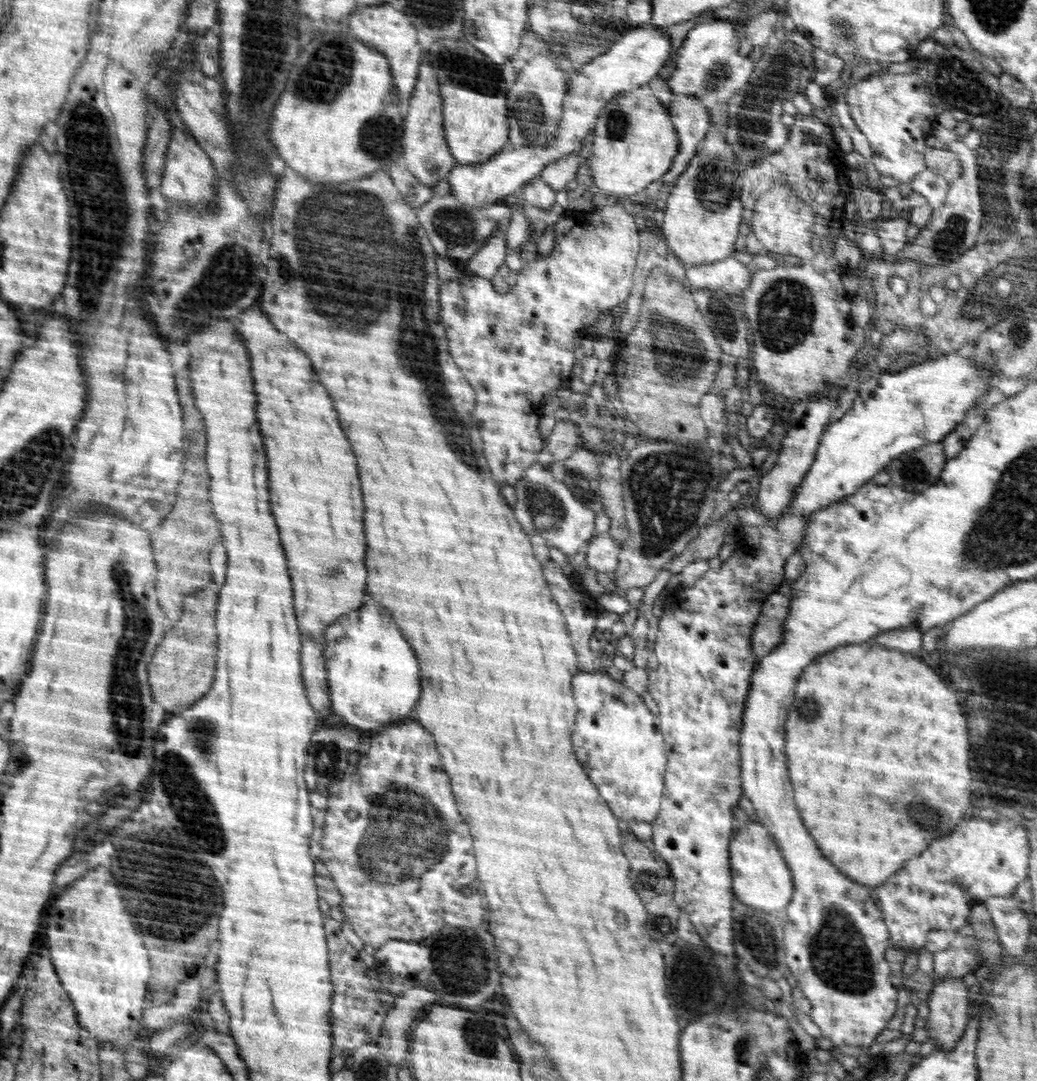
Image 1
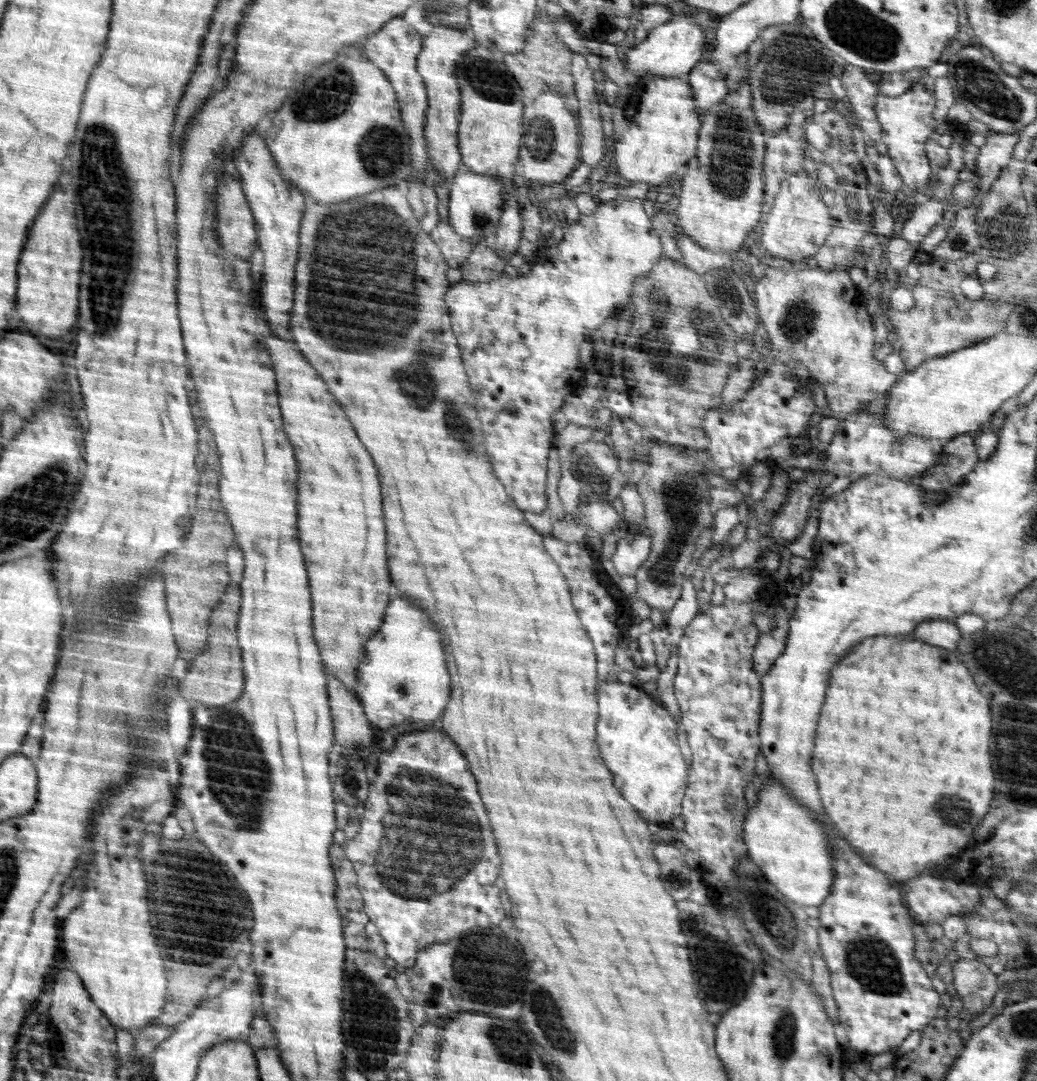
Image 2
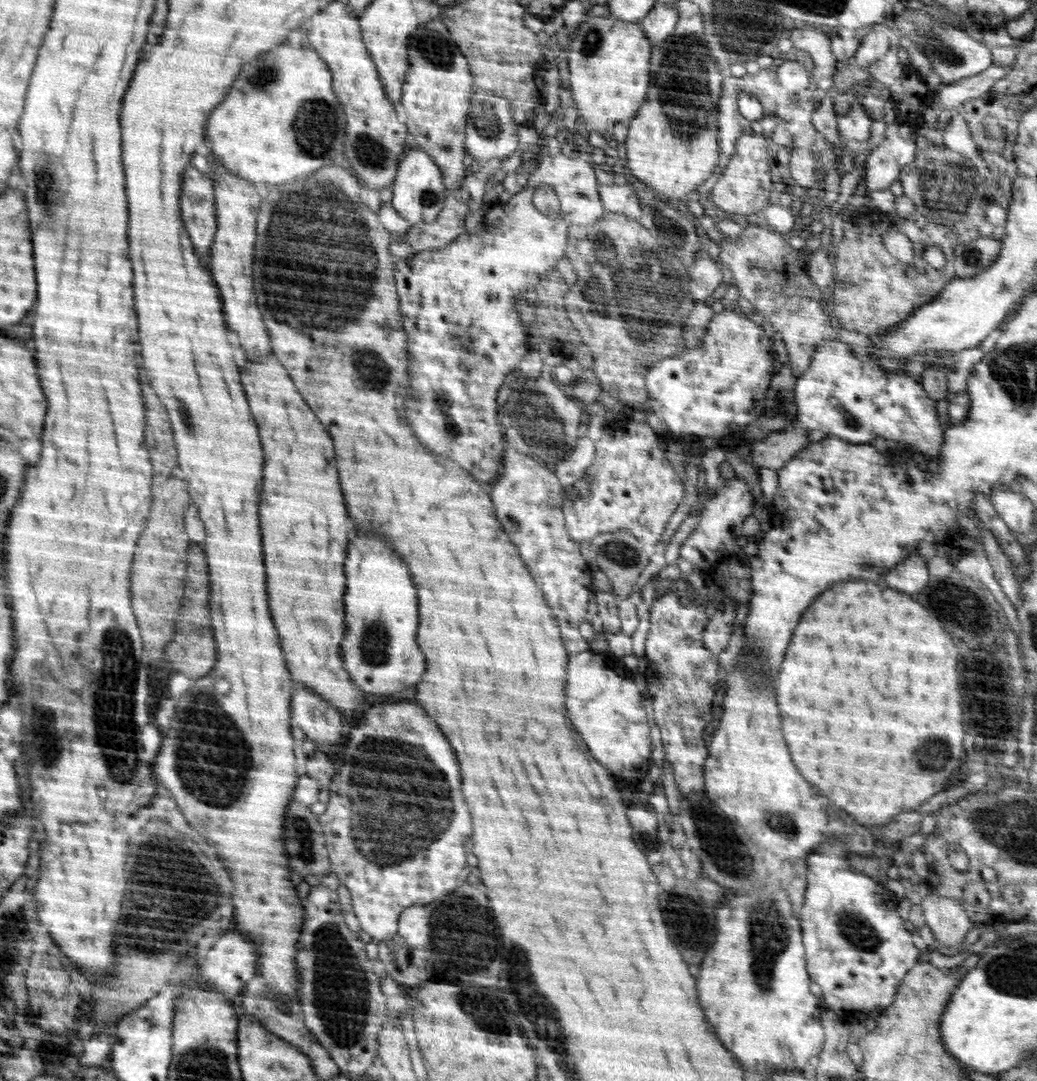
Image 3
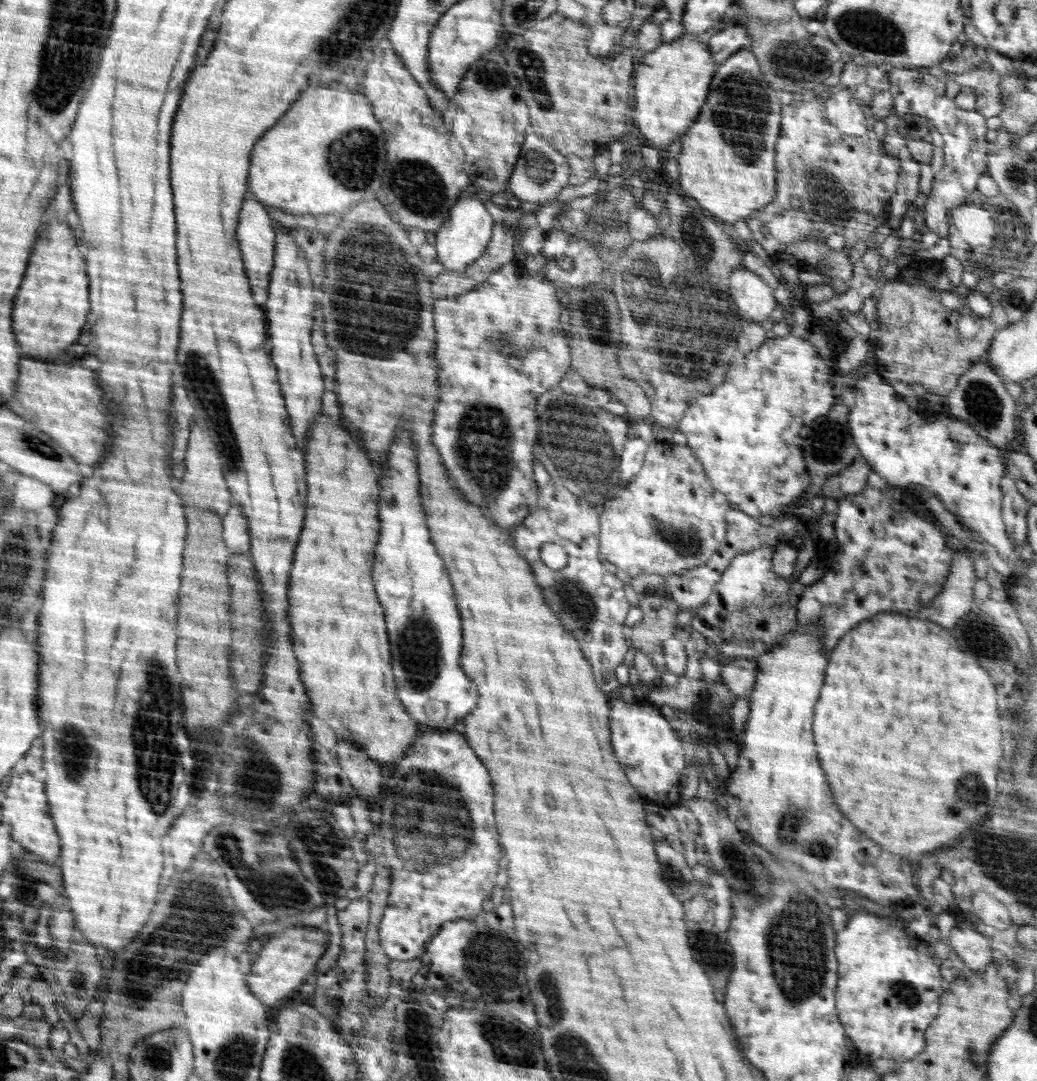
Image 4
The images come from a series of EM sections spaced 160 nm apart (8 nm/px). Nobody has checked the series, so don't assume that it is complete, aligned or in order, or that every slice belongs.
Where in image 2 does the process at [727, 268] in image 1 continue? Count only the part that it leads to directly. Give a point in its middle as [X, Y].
[703, 261]

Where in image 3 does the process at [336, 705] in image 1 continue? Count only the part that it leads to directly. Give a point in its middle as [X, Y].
[382, 650]

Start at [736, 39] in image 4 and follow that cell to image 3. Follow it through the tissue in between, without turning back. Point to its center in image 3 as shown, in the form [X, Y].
[662, 20]

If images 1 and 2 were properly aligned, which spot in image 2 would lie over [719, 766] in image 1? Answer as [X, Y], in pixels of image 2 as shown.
[742, 770]

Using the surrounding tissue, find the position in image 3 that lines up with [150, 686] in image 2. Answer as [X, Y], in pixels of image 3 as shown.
[114, 666]

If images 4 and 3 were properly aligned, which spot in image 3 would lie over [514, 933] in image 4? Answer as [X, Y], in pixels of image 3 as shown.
[486, 901]

